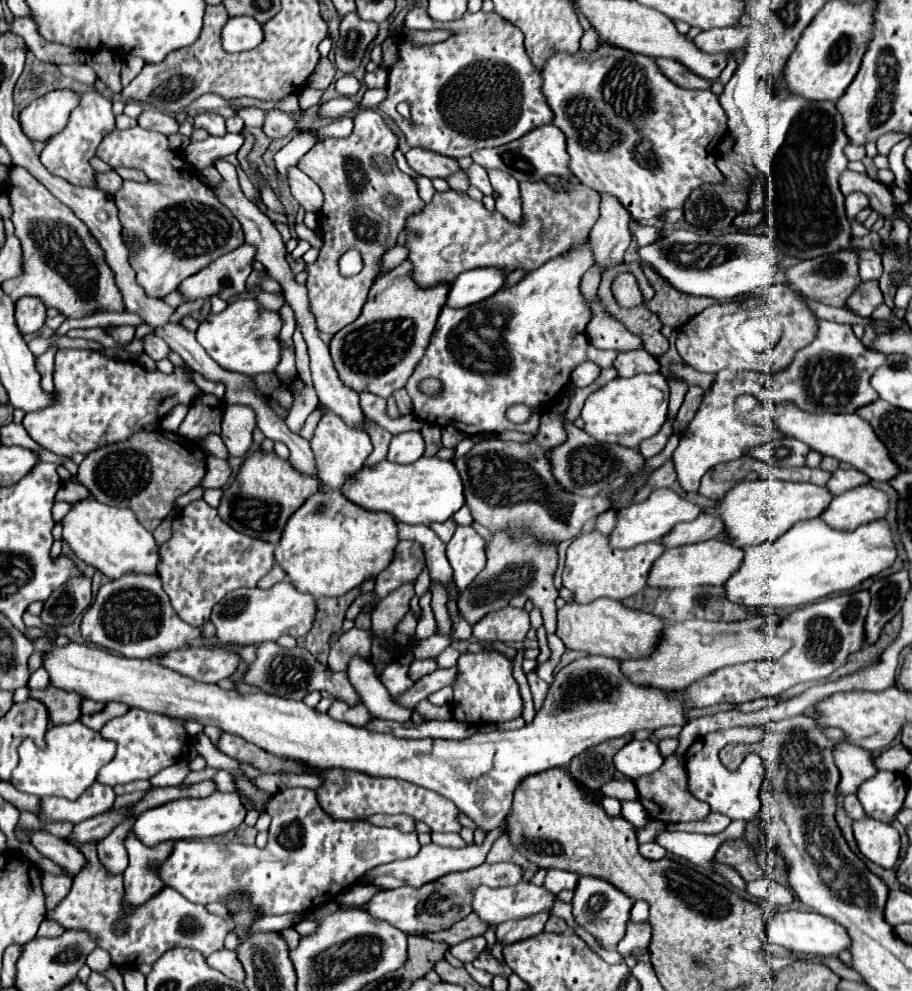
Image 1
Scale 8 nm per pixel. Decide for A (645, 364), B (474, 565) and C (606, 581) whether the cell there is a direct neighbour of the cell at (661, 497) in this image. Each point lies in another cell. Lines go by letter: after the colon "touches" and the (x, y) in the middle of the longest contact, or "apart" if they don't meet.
A: apart
B: apart
C: touches (629, 547)

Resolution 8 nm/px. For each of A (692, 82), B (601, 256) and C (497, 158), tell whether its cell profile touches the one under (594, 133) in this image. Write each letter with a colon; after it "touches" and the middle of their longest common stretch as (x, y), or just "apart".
A: touches (673, 81)
B: touches (619, 203)
C: touches (566, 148)

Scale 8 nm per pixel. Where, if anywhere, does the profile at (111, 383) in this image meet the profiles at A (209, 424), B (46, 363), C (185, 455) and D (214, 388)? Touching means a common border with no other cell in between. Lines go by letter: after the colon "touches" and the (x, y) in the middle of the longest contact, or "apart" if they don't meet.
A: touches (195, 398)
B: touches (53, 370)
C: touches (115, 442)
D: touches (195, 382)

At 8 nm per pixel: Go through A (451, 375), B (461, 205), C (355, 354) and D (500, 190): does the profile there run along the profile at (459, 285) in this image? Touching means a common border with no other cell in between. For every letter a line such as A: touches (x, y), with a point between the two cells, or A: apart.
A: touches (472, 303)
B: touches (479, 267)
C: touches (446, 295)
D: apart

